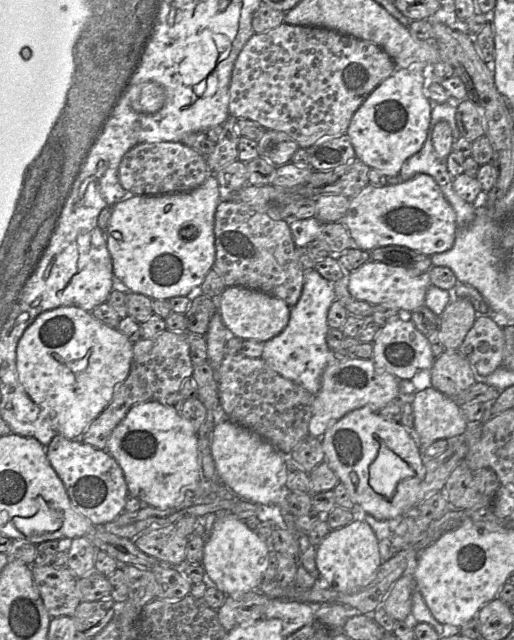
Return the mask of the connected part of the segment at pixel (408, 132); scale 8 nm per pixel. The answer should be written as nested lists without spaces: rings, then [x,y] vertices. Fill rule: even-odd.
[[[416,62],[407,68],[397,68],[369,94],[354,113],[346,134],[350,138],[356,158],[370,169],[376,169],[387,177],[398,176],[403,164],[423,147],[433,108],[427,96],[427,82],[435,79],[433,69],[434,64],[427,62]]]

